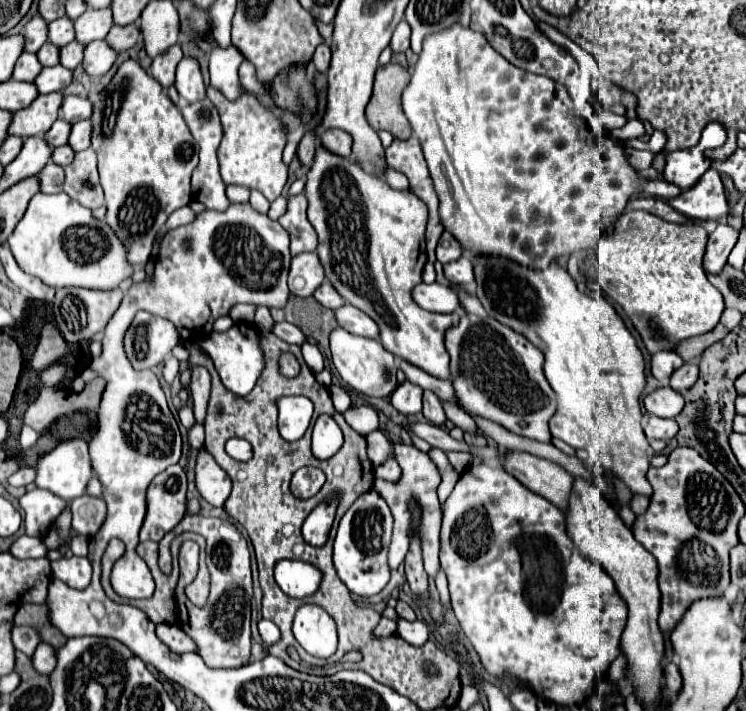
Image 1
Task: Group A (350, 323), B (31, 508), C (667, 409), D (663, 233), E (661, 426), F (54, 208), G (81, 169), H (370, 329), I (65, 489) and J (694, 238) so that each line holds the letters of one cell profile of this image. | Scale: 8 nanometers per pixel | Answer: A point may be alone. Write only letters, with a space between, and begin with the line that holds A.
A H
B
C
D J
E
F
G
I

